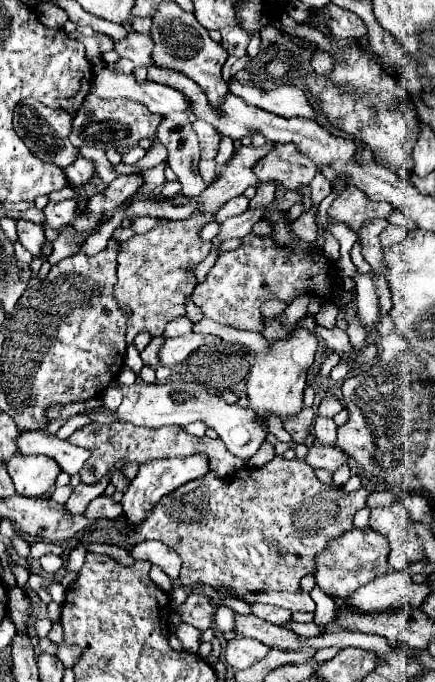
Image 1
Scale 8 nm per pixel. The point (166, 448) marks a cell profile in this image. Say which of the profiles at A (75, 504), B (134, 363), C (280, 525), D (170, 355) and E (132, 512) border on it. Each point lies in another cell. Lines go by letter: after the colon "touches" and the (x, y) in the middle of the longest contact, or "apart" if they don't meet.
A: touches (92, 483)
B: apart
C: touches (228, 476)
D: apart
E: touches (180, 457)

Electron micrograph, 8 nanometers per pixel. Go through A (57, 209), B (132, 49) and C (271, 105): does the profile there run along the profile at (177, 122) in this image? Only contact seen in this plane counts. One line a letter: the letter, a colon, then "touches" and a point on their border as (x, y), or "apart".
A: apart
B: apart
C: apart

